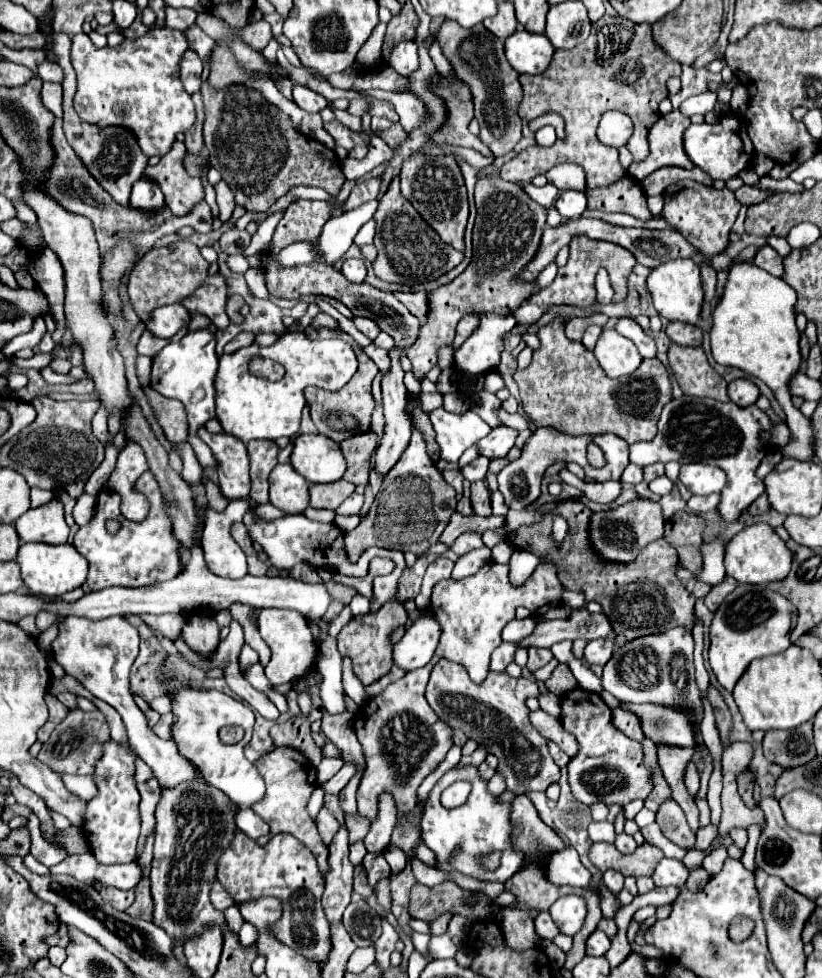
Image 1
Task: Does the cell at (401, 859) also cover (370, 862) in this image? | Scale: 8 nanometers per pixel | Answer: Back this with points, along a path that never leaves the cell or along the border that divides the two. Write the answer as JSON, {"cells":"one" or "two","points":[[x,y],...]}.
{"cells":"two","points":[[383,853],[385,860],[387,861],[392,870],[392,877]]}

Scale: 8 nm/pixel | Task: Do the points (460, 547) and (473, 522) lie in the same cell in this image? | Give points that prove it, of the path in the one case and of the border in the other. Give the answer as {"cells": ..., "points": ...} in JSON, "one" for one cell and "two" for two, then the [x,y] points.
{"cells":"two","points":[[450,547],[453,545],[453,542],[455,542],[455,540],[465,532],[477,531],[480,532],[482,535]]}

